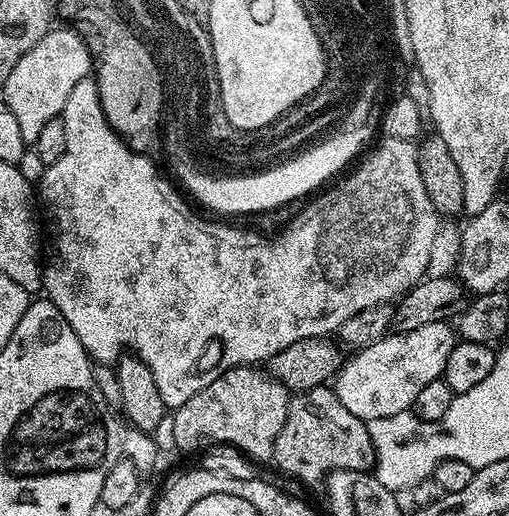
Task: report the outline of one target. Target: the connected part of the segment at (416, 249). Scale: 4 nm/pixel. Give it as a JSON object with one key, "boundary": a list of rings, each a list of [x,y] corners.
{"boundary":[[[93,76],[80,79],[80,83],[72,87],[72,92],[68,94],[68,103],[64,103],[61,117],[65,126],[67,150],[60,156],[58,162],[46,166],[46,172],[40,182],[40,189],[42,189],[40,201],[41,204],[42,201],[46,204],[46,213],[50,216],[50,258],[44,261],[45,296],[57,307],[60,315],[68,319],[68,327],[76,331],[76,339],[80,339],[87,355],[95,362],[113,366],[127,351],[141,359],[149,371],[152,371],[167,410],[173,411],[184,407],[184,403],[188,403],[188,399],[192,399],[196,391],[206,386],[207,374],[194,373],[194,364],[198,361],[198,353],[204,352],[213,341],[226,345],[225,364],[227,366],[253,366],[255,363],[266,363],[292,343],[337,334],[342,324],[352,319],[352,315],[360,315],[360,311],[397,302],[402,294],[427,276],[426,268],[430,265],[430,256],[433,255],[434,244],[438,241],[440,210],[432,203],[424,187],[424,179],[420,179],[418,145],[414,141],[395,137],[382,139],[370,154],[367,152],[357,162],[359,165],[355,173],[347,172],[342,178],[347,177],[339,185],[331,184],[325,191],[307,200],[305,202],[307,205],[275,237],[261,237],[260,234],[249,233],[246,229],[233,229],[230,225],[221,225],[218,221],[205,221],[204,218],[197,217],[190,210],[189,203],[162,178],[161,171],[150,162],[153,160],[147,154],[135,153],[114,132],[102,110],[98,83]]]}

